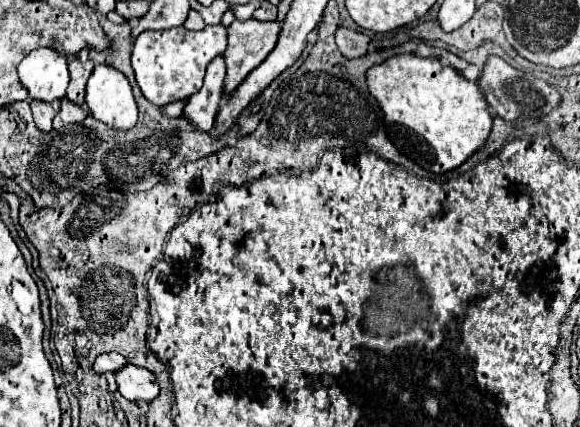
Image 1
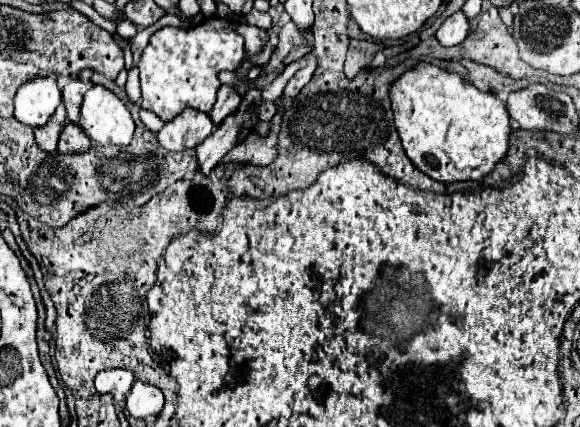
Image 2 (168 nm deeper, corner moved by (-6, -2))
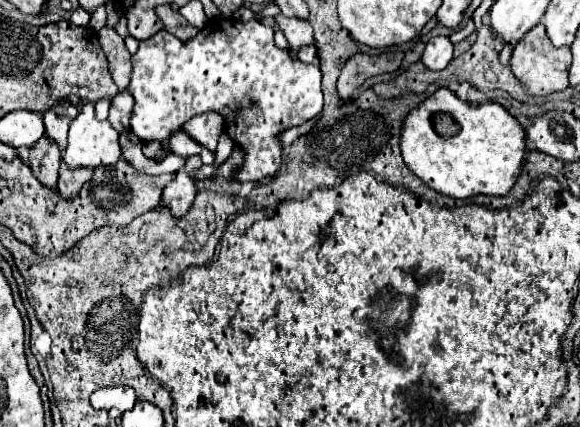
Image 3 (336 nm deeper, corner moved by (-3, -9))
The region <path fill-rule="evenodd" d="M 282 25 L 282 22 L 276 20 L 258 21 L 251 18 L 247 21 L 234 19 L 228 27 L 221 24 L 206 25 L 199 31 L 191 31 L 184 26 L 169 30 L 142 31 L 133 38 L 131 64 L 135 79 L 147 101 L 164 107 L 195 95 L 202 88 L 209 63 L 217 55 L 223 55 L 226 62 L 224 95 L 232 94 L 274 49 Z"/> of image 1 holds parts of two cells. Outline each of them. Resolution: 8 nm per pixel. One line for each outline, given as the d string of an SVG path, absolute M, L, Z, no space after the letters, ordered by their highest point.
M234 19L233 23L227 27L227 47L223 54L226 62L226 77L224 80L224 95L232 94L242 81L249 77L251 71L257 69L274 49L278 42L281 27L280 21L258 21L258 19L247 19L240 21Z
M206 25L199 31L184 26L169 30L142 31L133 38L131 64L137 84L147 101L164 107L178 100L195 95L202 88L209 63L217 55L223 55L227 47L227 27Z

